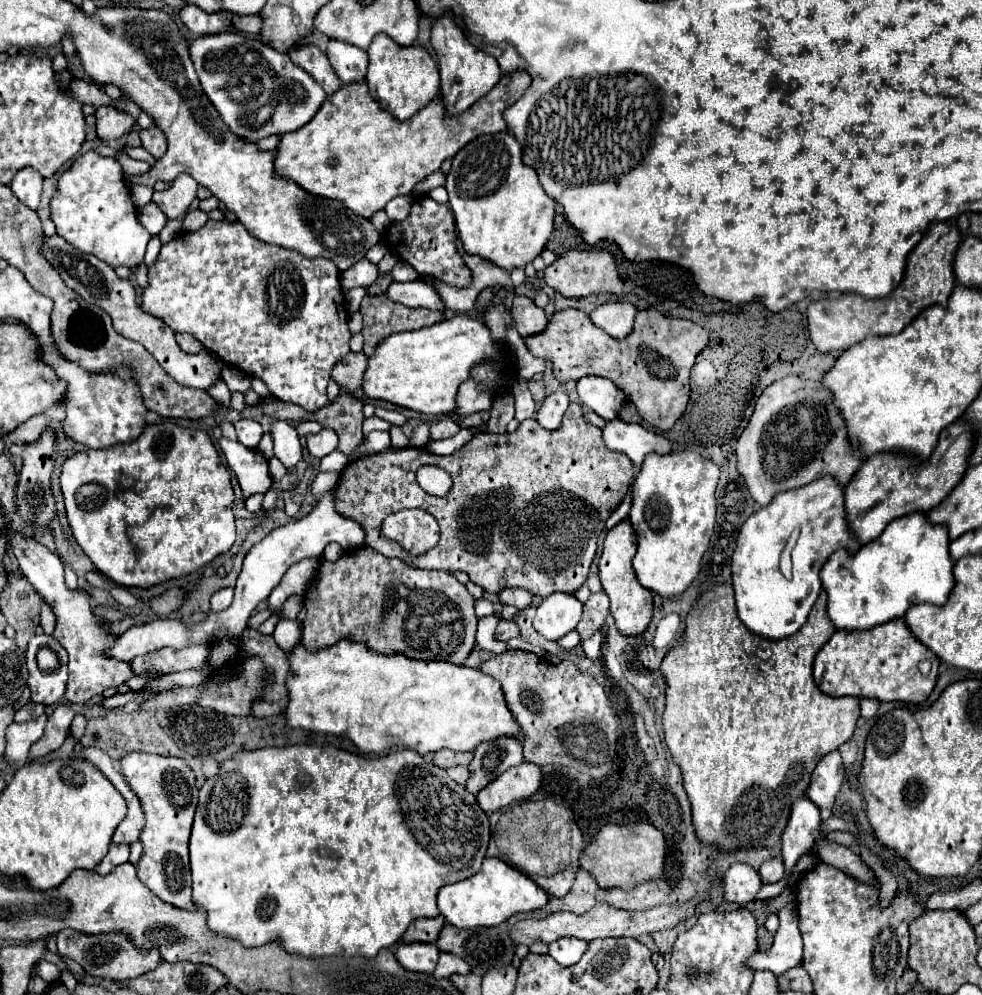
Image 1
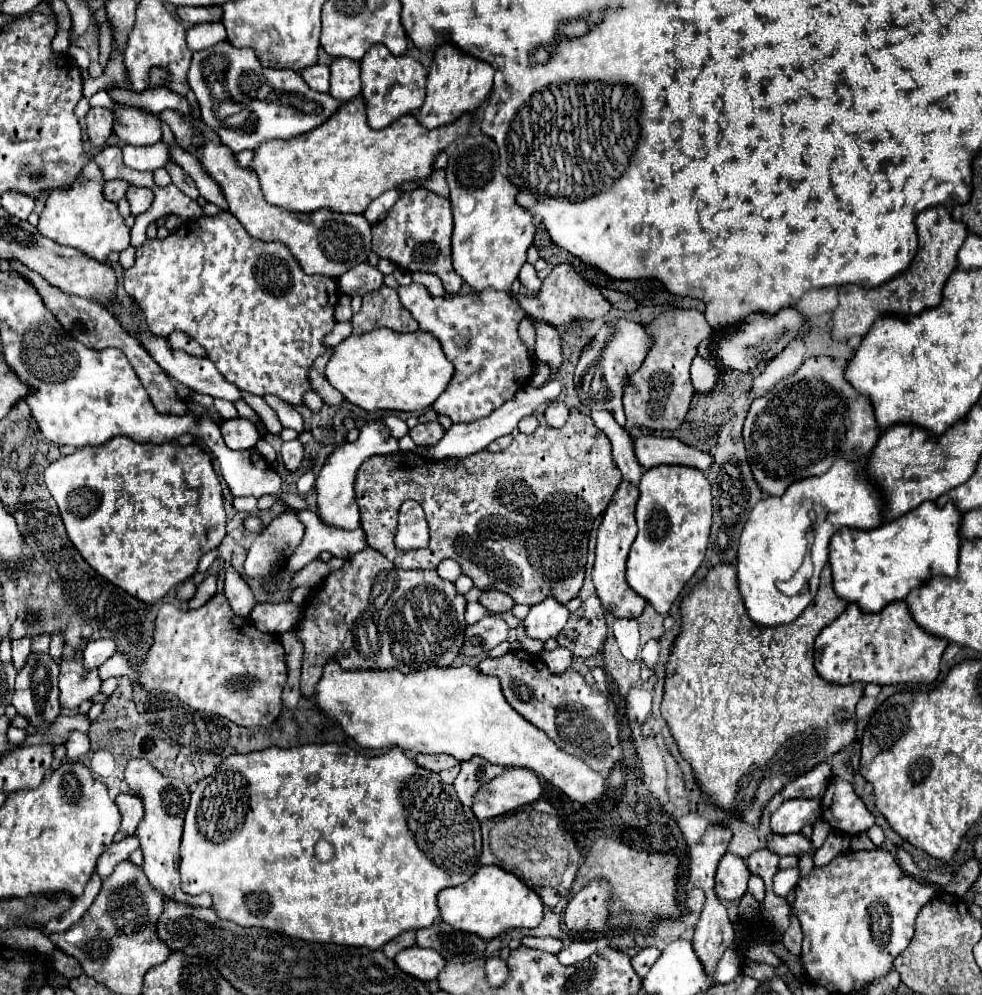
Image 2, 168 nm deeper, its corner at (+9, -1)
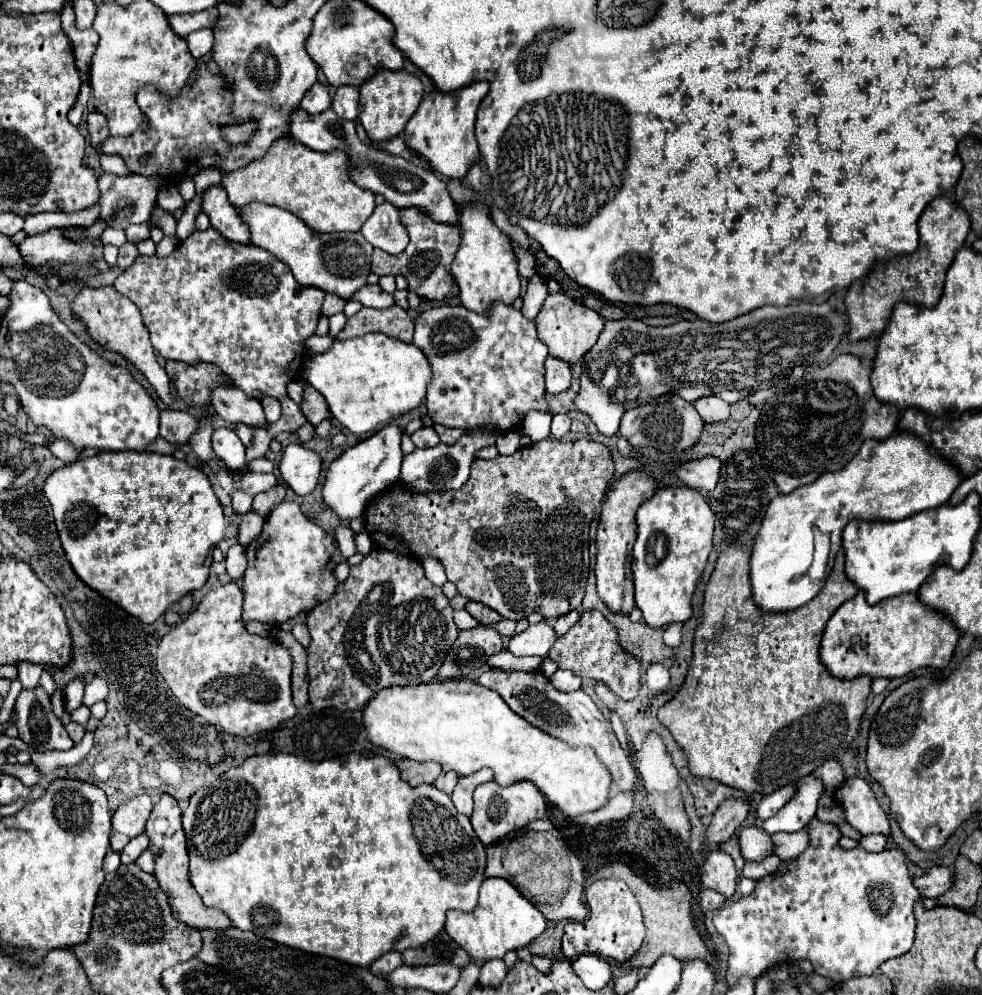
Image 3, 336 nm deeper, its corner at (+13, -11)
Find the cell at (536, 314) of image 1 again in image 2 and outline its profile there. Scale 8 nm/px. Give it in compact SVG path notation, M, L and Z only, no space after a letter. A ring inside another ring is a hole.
M529 317L531 319L531 325L535 327L535 353L537 353L537 359L539 361L545 361L551 365L551 373L555 373L563 361L561 357L561 341L559 341L559 335L557 331L543 323L543 321L537 321L535 317Z

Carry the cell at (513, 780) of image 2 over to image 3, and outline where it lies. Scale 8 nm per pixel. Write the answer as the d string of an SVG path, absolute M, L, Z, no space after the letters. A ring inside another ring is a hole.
M495 781L483 783L475 789L475 809L471 815L471 825L485 847L499 843L507 835L527 827L535 819L543 819L547 811L547 801L543 793L533 783L513 783L509 787L499 787Z

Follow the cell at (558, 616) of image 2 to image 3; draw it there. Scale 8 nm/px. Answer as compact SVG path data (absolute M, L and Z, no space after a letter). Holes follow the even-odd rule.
M541 621L537 625L529 625L523 633L513 635L509 641L509 651L515 657L521 655L535 655L535 657L547 657L549 649L553 647L557 635L549 621Z

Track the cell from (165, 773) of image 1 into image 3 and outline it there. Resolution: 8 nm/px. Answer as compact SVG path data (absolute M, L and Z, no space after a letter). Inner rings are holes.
M163 795L159 799L159 803L151 811L145 833L149 835L149 849L155 855L153 875L157 877L163 891L169 895L169 903L171 903L171 911L173 911L175 919L179 919L181 923L187 923L189 927L195 927L195 929L223 931L223 929L233 927L231 919L225 913L215 911L215 909L207 909L203 905L199 893L195 891L195 887L189 881L189 855L187 855L185 831L181 827L181 807L179 807L177 799L173 799L171 795Z

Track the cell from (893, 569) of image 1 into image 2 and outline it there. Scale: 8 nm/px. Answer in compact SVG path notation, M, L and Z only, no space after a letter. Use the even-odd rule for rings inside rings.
M923 503L919 505L919 509L913 509L911 513L905 513L903 517L891 521L891 525L879 525L877 529L867 533L841 529L831 537L829 545L833 591L847 605L857 603L863 613L879 613L887 605L903 601L911 589L921 587L933 577L955 577L959 545L959 513L955 513L951 505L937 507L935 503Z

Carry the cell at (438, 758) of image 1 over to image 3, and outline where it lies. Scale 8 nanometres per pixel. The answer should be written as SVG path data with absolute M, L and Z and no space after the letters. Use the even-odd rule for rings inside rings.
M401 759L395 763L401 779L407 781L411 787L419 787L423 783L433 783L437 775L441 775L441 767L437 763L415 763L409 759Z

